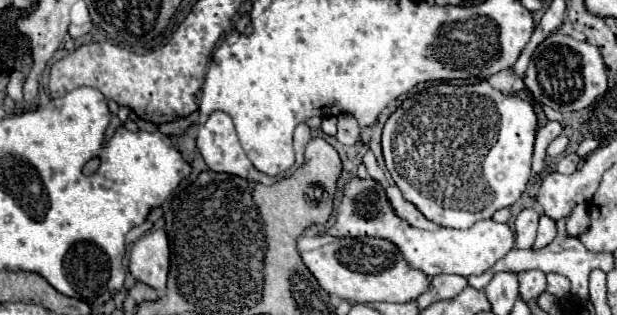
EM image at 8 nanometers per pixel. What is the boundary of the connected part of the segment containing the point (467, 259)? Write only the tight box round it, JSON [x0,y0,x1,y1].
[319,177,513,277]

